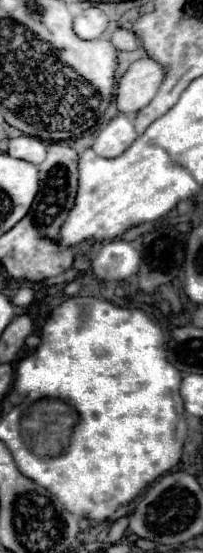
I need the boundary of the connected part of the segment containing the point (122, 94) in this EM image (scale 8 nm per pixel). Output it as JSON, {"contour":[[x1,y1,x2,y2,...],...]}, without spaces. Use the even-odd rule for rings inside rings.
{"contour":[[151,57,135,61,117,85,117,109,121,113,135,113,145,107,161,87,167,67]]}

